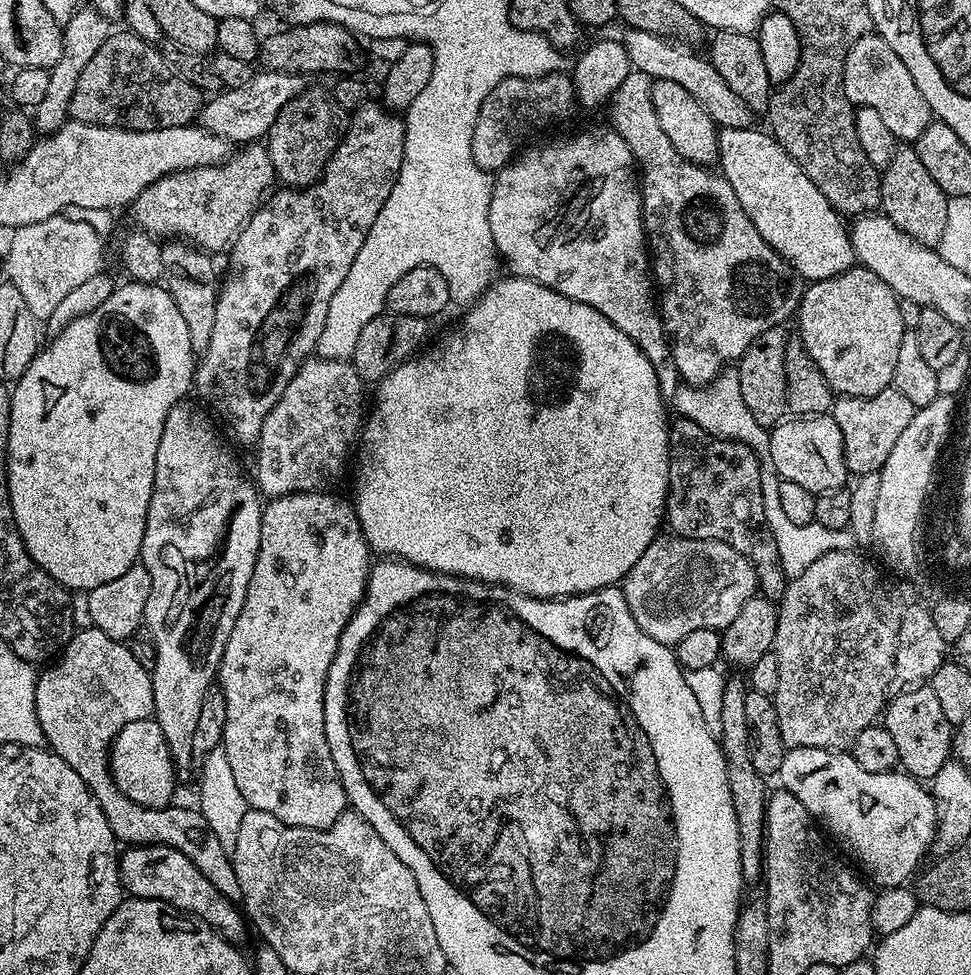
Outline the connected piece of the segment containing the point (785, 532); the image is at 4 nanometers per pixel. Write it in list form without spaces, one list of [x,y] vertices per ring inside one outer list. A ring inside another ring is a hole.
[[[735,367],[725,368],[709,384],[697,386],[681,383],[680,389],[674,394],[670,404],[674,412],[674,407],[676,407],[675,415],[677,417],[690,418],[694,422],[698,422],[698,426],[702,426],[702,430],[706,430],[712,436],[726,438],[727,440],[741,440],[743,444],[749,444],[756,451],[756,456],[760,459],[760,477],[762,478],[762,498],[764,499],[766,522],[772,532],[774,542],[778,546],[778,558],[782,562],[785,577],[791,578],[802,574],[802,570],[806,570],[806,566],[810,566],[810,562],[822,558],[822,554],[830,554],[834,550],[850,552],[857,547],[854,534],[847,528],[830,530],[815,522],[799,525],[786,518],[785,511],[782,510],[779,502],[781,479],[776,475],[776,469],[772,466],[770,450],[768,449],[769,429],[760,424],[758,418],[754,418],[754,414],[750,414],[750,406],[746,406],[746,398],[742,398],[740,373]]]

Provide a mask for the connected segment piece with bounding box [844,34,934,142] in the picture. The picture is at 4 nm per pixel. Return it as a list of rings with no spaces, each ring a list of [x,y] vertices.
[[[879,34],[858,38],[858,42],[850,46],[850,54],[846,54],[844,63],[844,89],[852,105],[875,110],[897,141],[916,141],[934,119],[926,98],[922,98],[922,90],[914,86],[914,78],[910,78],[910,70],[906,70],[906,62],[890,50]]]

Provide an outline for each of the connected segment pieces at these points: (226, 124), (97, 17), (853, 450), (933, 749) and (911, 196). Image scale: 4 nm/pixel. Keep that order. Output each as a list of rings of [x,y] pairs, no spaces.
[[[260,70],[253,75],[250,86],[230,88],[213,95],[212,100],[203,105],[198,117],[199,127],[210,134],[227,140],[229,145],[243,146],[265,139],[274,126],[278,114],[290,101],[299,96],[306,87],[303,75],[294,72],[270,72]]]
[[[80,6],[70,18],[67,24],[63,25],[64,45],[62,46],[62,58],[50,71],[50,87],[46,90],[46,98],[38,102],[34,110],[34,123],[36,131],[40,134],[51,134],[59,130],[62,125],[68,123],[70,117],[70,98],[74,98],[74,86],[78,86],[78,78],[82,78],[82,70],[102,50],[102,42],[106,42],[110,35],[110,21],[103,17],[94,7]]]
[[[891,386],[873,396],[839,397],[830,414],[834,422],[838,422],[838,430],[842,430],[842,446],[849,473],[857,477],[879,472],[916,410],[903,394],[898,394],[898,390]]]
[[[912,686],[894,696],[887,701],[882,713],[882,725],[894,738],[899,767],[921,782],[931,782],[942,764],[953,755],[954,726],[946,714],[942,714],[942,706],[930,686]]]
[[[897,147],[890,166],[880,174],[880,208],[883,215],[890,218],[912,240],[929,246],[939,245],[942,230],[946,230],[946,210],[950,197],[939,188],[938,182],[926,171],[926,166],[918,159],[915,147]]]

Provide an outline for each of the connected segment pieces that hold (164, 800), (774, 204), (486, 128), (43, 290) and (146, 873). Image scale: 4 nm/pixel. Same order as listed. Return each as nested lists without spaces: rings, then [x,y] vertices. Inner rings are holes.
[[[155,718],[126,722],[122,726],[110,749],[110,771],[112,781],[126,798],[147,808],[167,808],[173,803],[178,779],[176,762],[166,744],[166,734],[162,734],[162,726],[158,726]]]
[[[720,128],[719,171],[730,182],[734,194],[738,194],[742,210],[746,210],[750,222],[754,222],[754,230],[758,230],[758,234],[770,242],[772,249],[794,269],[801,280],[825,280],[842,274],[854,264],[852,237],[845,217],[834,206],[830,206],[826,194],[822,194],[822,190],[818,190],[818,186],[806,178],[802,166],[798,166],[798,162],[786,154],[775,136],[767,131],[759,132],[758,128]]]
[[[551,72],[548,76],[534,78],[511,76],[498,82],[498,86],[490,90],[486,102],[482,102],[476,119],[472,135],[474,162],[478,162],[480,169],[486,173],[499,172],[512,163],[535,132],[570,119],[572,111],[577,111],[577,108],[576,89],[568,74]]]
[[[67,214],[22,226],[15,229],[11,236],[7,283],[18,286],[26,306],[30,306],[30,314],[34,314],[40,322],[47,321],[48,316],[54,314],[58,302],[62,302],[70,290],[82,286],[86,278],[94,278],[94,274],[105,267],[105,241],[90,226],[86,226],[86,222],[74,222]]]
[[[137,844],[128,846],[119,853],[120,861],[120,886],[129,897],[137,900],[161,900],[174,906],[179,912],[185,913],[202,924],[207,924],[214,932],[219,932],[223,940],[237,946],[243,945],[243,940],[250,936],[250,928],[246,923],[246,916],[233,901],[222,894],[178,850],[165,844]],[[245,924],[245,925],[244,925]]]

